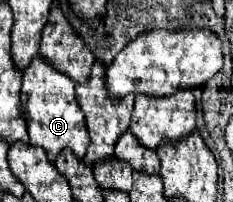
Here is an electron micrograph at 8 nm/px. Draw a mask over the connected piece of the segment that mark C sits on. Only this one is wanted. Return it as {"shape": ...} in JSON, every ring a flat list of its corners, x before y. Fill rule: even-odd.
{"shape":[[40,54,32,58,28,68,22,74,22,110,28,122,28,136,32,146,42,146,48,152,48,158,54,162,62,148,72,148,78,158,84,156,88,148,88,128,84,124,84,114,74,94,74,80,56,70]]}

